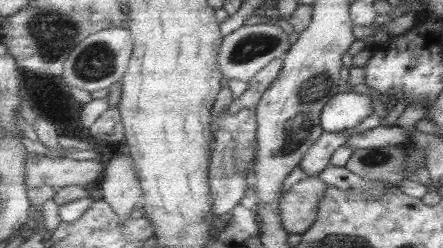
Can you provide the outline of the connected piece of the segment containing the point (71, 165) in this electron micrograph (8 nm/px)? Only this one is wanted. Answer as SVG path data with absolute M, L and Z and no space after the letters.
M27 152L25 161L25 184L29 189L52 186L88 188L103 172L103 165L96 160L70 160L69 158L48 158Z

